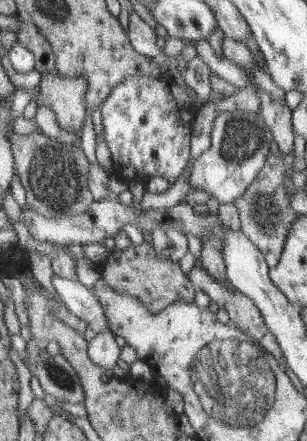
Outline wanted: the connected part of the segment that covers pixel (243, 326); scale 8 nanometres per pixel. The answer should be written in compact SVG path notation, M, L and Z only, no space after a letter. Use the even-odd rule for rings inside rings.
M193 266L187 273L189 273L189 279L193 281L193 285L197 285L197 288L205 292L210 300L216 302L218 308L227 312L230 323L237 326L239 330L245 330L246 333L251 332L248 336L261 343L261 346L264 346L269 354L273 354L273 358L276 358L281 366L287 366L283 360L280 347L277 346L275 336L265 326L260 311L257 310L250 298L235 288L229 290L229 288L217 284L199 266Z

